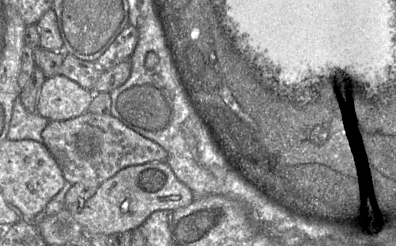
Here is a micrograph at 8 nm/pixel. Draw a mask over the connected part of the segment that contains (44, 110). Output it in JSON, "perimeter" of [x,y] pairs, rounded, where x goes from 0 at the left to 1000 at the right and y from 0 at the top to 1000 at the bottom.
{"perimeter":[[[159,309],[119,317],[106,346],[91,455],[124,492],[162,492],[222,451],[237,374]]]}

